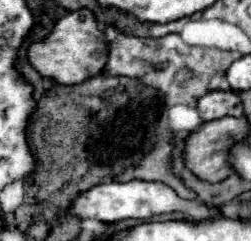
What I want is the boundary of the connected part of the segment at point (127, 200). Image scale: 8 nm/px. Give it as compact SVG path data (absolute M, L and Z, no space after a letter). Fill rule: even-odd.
M131 180L131 182L109 182L109 184L97 184L91 190L75 196L71 200L69 206L69 214L79 218L79 220L87 220L87 218L95 218L101 222L117 222L117 220L127 220L127 218L135 218L135 220L147 220L155 214L163 214L163 212L187 212L193 220L205 220L211 216L213 206L205 206L203 202L197 200L181 200L169 186L161 184L161 182L145 182L145 180Z

